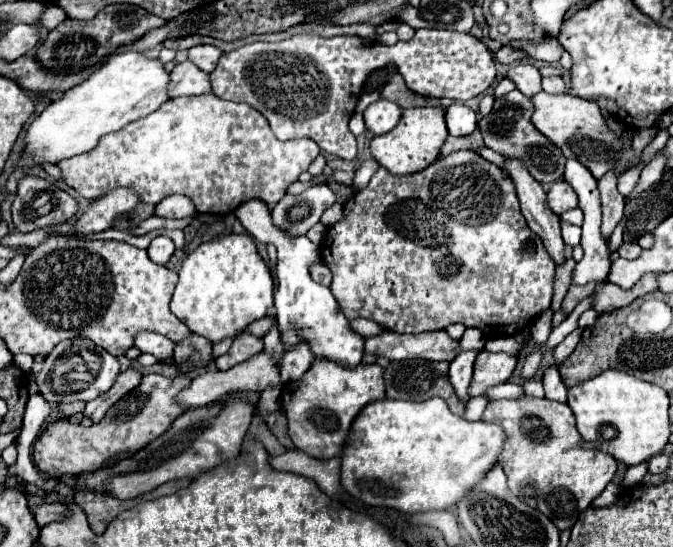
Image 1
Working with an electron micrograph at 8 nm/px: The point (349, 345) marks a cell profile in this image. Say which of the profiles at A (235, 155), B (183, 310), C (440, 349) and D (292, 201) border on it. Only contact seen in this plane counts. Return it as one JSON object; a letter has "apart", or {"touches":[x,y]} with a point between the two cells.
{"A":{"touches":[250,200]},"B":{"touches":[252,237]},"C":{"touches":[362,346]},"D":{"touches":[281,230]}}

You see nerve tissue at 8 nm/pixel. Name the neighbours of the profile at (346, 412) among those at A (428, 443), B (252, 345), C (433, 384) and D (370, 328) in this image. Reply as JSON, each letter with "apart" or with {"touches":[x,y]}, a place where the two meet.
{"A":{"touches":[353,423]},"B":"apart","C":{"touches":[384,382]},"D":"apart"}

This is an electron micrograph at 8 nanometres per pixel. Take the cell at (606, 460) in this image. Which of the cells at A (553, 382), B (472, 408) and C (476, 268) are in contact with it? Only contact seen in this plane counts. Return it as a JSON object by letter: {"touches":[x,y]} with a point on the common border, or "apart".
{"A":{"touches":[555,400]},"B":{"touches":[484,408]},"C":"apart"}

